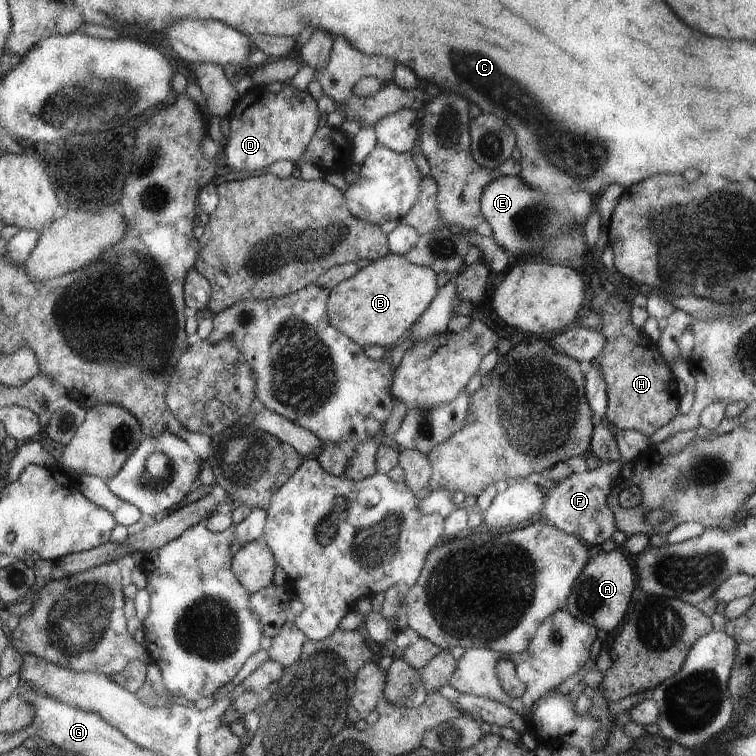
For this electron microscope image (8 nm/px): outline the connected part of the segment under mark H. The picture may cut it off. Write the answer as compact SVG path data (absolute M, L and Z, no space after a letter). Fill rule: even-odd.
M597 281L597 284L587 288L586 307L588 309L584 309L585 315L590 312L599 314L601 320L599 320L597 330L601 332L606 340L606 343L602 344L601 350L591 360L600 369L600 374L603 374L602 377L606 386L606 411L604 416L617 430L638 430L645 436L649 436L652 432L667 424L678 412L680 395L676 392L677 379L671 373L667 361L664 361L664 358L656 349L655 342L649 340L642 330L636 331L636 328L628 323L630 303L615 297L613 294L605 294L605 288L601 288L599 281Z

